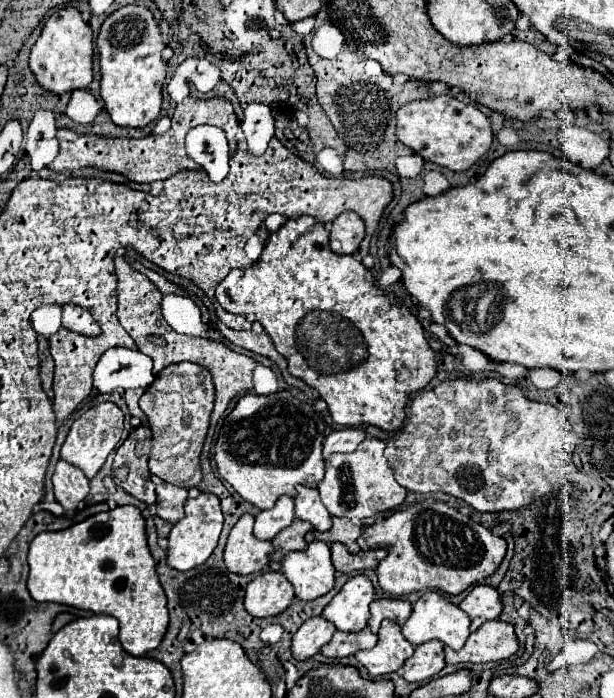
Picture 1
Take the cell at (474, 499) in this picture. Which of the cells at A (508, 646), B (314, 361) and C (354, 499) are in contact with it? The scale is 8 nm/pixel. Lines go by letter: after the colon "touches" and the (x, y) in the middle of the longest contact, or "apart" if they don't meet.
A: apart
B: touches (407, 408)
C: touches (394, 469)

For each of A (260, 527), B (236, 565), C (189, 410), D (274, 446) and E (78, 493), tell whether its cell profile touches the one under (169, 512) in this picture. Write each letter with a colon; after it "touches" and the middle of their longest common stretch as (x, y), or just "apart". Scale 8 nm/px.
A: apart
B: apart
C: touches (169, 482)
D: apart
E: apart

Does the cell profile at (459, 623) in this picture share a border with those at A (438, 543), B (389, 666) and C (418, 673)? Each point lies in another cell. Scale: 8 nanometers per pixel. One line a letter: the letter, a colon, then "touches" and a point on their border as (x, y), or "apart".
A: touches (437, 591)
B: touches (405, 638)
C: touches (432, 639)

